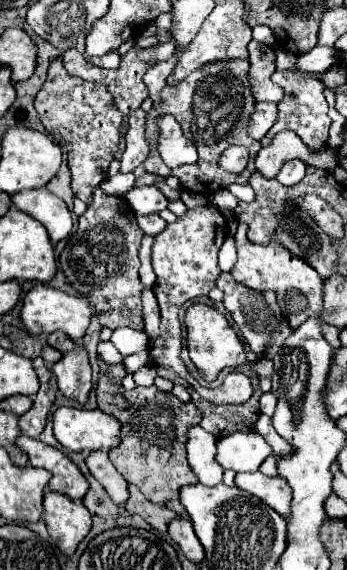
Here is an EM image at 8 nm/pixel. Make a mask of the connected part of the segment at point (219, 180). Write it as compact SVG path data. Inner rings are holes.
M224 60L224 62L206 64L204 68L192 72L192 76L184 78L180 84L174 84L174 86L166 84L166 88L160 92L160 100L162 102L152 106L152 110L146 114L146 138L150 140L150 154L148 154L148 160L144 160L144 164L142 164L146 172L160 174L160 176L176 176L184 190L204 194L204 196L210 196L210 194L226 188L232 182L248 184L252 172L256 170L254 158L260 150L260 142L246 134L248 118L252 116L254 104L256 104L254 96L250 94L250 84L248 84L248 60ZM160 114L172 114L180 122L184 136L188 140L196 140L198 156L200 156L196 164L184 164L178 168L168 168L164 164L164 160L160 158L160 154L156 150L156 140L152 140L150 130L148 130L150 120ZM234 144L242 144L250 152L248 166L238 176L222 170L216 164L220 154L228 146L234 146Z

